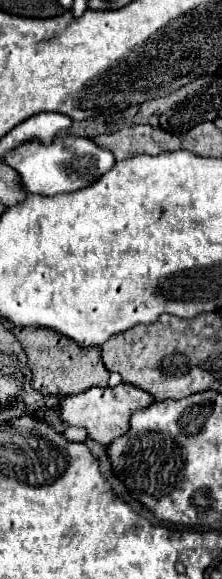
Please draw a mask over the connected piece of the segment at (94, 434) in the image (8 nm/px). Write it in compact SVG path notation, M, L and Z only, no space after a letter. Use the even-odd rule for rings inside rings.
M119 384L115 388L91 388L77 396L65 396L59 398L59 418L63 426L81 426L87 430L87 440L95 444L111 444L123 432L127 432L129 418L135 410L151 406L153 400L147 396L147 392L141 392L139 388L131 388L131 384Z

